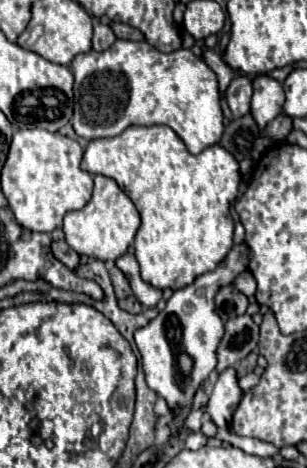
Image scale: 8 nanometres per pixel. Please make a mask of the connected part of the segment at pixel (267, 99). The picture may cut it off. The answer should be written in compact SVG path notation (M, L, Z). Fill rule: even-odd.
M267 74L253 78L253 100L251 100L251 116L261 126L261 130L283 112L285 94L283 86Z

